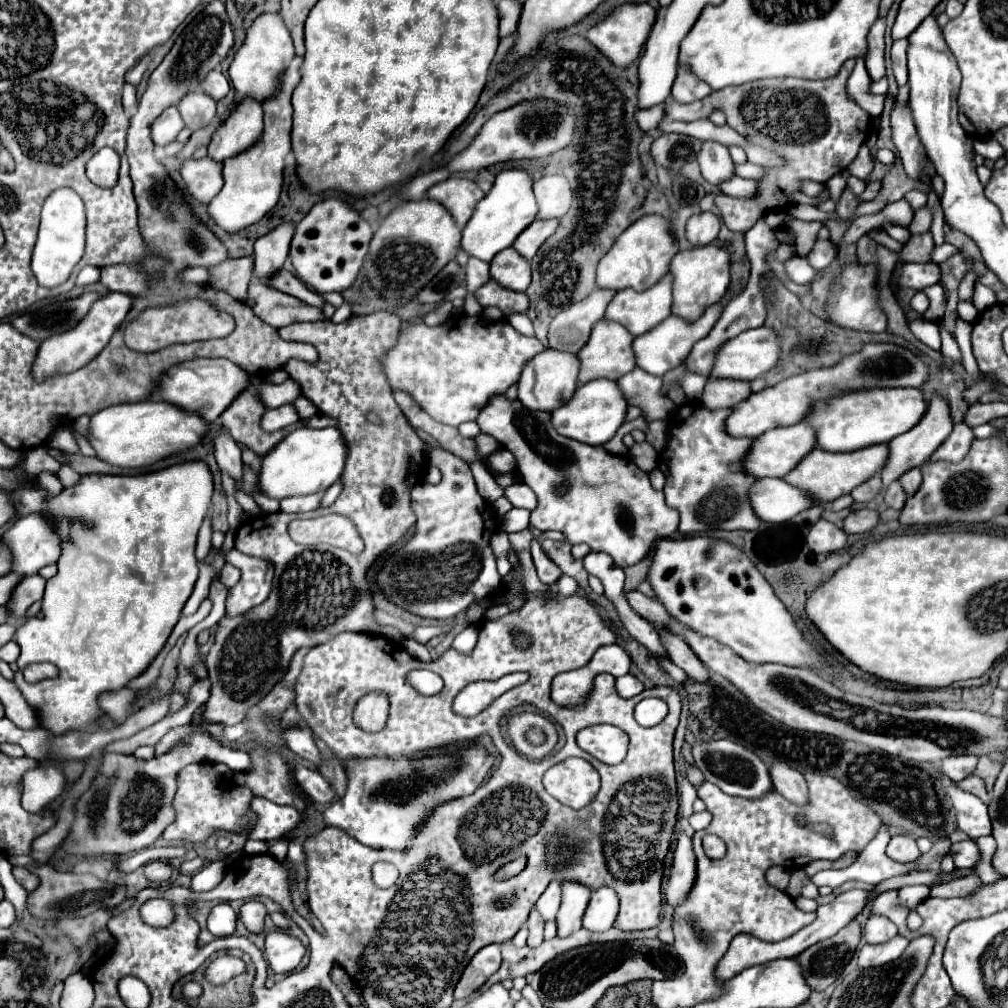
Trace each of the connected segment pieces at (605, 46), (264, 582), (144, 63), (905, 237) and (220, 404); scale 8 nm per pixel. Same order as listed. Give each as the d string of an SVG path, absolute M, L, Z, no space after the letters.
M623 3L615 7L607 17L597 21L589 31L587 39L593 41L593 45L605 53L611 63L619 67L627 67L633 59L637 59L641 45L647 41L649 31L653 27L653 7L649 3Z
M237 549L223 551L223 557L227 563L241 569L239 583L231 587L227 595L227 615L235 617L247 613L247 609L253 609L255 605L261 605L271 593L273 565L257 557L243 555Z
M147 53L141 61L127 72L126 82L136 87L141 82L145 69L148 68L149 63L151 63L151 55Z
M890 222L884 223L882 225L882 229L893 239L899 241L901 244L907 243L909 240L911 233L908 227L904 227L901 225L895 225Z
M191 359L179 365L173 365L161 377L161 389L155 391L163 401L173 403L181 409L191 409L203 415L207 421L217 421L219 415L241 395L251 383L251 373L241 369L229 359Z

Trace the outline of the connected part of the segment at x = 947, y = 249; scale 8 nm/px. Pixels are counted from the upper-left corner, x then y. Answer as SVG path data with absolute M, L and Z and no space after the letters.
M945 243L945 245L941 245L941 247L935 247L935 251L933 251L933 261L935 261L935 263L941 263L941 259L945 261L945 259L953 257L955 253L959 253L959 249L957 249L955 245Z

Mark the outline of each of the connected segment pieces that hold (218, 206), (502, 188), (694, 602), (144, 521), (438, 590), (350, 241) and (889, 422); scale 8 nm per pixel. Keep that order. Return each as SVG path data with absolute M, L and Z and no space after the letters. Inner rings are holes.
M295 57L281 75L281 91L273 101L263 101L265 111L265 129L261 135L261 141L257 141L257 147L247 149L245 153L239 153L237 157L229 157L223 167L225 185L219 191L219 195L209 203L209 215L215 219L215 223L229 231L241 231L251 223L257 223L267 211L271 211L281 193L283 185L283 167L285 167L285 155L291 151L291 93L295 85L299 83L299 67L303 63L303 57Z
M507 169L501 171L491 187L491 191L481 199L473 217L463 229L461 249L465 249L471 257L491 261L499 251L513 245L513 241L521 235L525 227L529 227L537 217L537 201L533 195L533 179L523 169Z
M693 535L693 537L681 537L681 539L659 539L653 551L653 561L647 573L647 581L651 583L655 597L665 605L665 611L681 625L687 625L689 629L711 637L727 647L731 647L737 655L741 655L745 661L751 663L783 663L793 667L809 667L817 673L821 671L833 671L833 667L827 667L819 657L819 653L807 643L801 635L801 631L795 627L791 615L783 607L783 603L773 593L773 587L767 583L763 573L755 567L755 563L735 545L709 537L709 535Z
M201 461L181 463L181 465L173 465L169 469L161 469L161 471L153 471L153 473L145 473L145 475L131 475L131 477L127 477L127 475L87 475L87 477L81 477L79 485L65 489L55 499L51 499L49 495L41 495L41 491L37 493L35 489L29 489L31 483L33 481L25 483L23 487L19 487L13 493L13 497L17 501L19 515L43 511L43 513L49 513L49 515L57 515L57 517L61 517L61 521L67 521L67 523L61 523L61 537L63 537L65 545L63 545L63 551L61 551L61 559L57 563L59 573L47 581L39 621L35 621L35 617L27 619L21 627L17 627L17 633L15 633L15 641L21 647L21 655L17 659L19 671L15 673L15 685L19 687L19 691L27 699L27 703L37 709L37 713L41 717L41 727L49 729L49 733L65 735L69 731L91 731L91 729L97 727L97 719L101 719L105 715L105 711L99 707L99 701L97 701L99 695L105 693L105 691L117 691L117 689L127 687L127 683L133 677L139 677L151 665L151 661L157 657L157 653L165 647L167 637L171 635L175 623L181 617L181 609L183 609L185 601L193 593L193 587L195 587L195 581L197 581L197 575L199 575L199 567L197 567L197 559L195 559L195 541L197 541L199 527L201 527L205 515L209 513L209 505L211 505L211 497L213 497L213 477L211 477L209 467ZM81 521L91 521L93 527L81 529L81 525L79 525ZM43 661L53 663L59 669L59 675L55 679L45 679L45 681L39 681L35 685L29 685L23 679L23 669L29 663L43 663Z
M429 443L423 445L423 453L427 463L437 467L443 477L435 485L423 481L411 489L411 509L417 515L417 533L403 549L387 557L383 569L377 575L377 583L381 585L389 601L419 617L453 619L457 613L463 613L469 605L473 605L473 601L487 599L501 589L501 577L495 567L495 555L489 545L497 521L495 513L491 511L491 505L487 505L483 497L477 493L477 485L467 463L463 463L449 451L433 447Z
M331 197L317 203L295 227L289 257L299 279L313 287L317 293L341 293L355 283L363 267L363 259L367 255L371 237L373 231L369 223L361 219L361 215L353 211L347 203Z
M861 389L843 393L827 403L813 403L813 413L807 421L817 433L817 447L833 453L857 451L877 443L889 443L893 437L913 429L925 415L927 401L919 389Z

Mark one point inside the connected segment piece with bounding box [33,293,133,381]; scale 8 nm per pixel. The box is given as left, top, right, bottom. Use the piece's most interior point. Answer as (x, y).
(68, 351)

